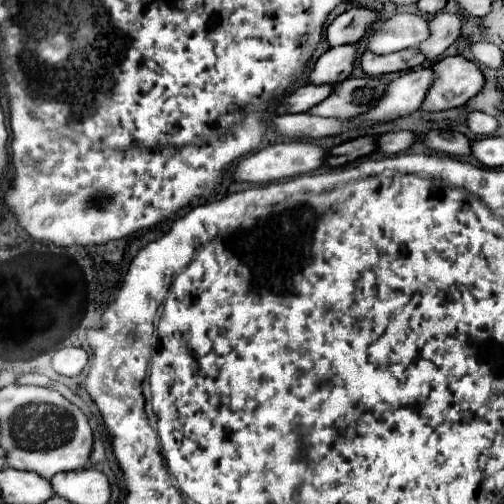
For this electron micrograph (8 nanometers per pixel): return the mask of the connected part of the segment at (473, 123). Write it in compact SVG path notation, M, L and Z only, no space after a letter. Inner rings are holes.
M472 111L472 113L468 113L468 127L472 133L488 137L496 131L498 121L492 115L486 115L482 111Z

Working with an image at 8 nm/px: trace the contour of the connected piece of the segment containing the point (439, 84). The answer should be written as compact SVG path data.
M462 55L444 57L432 65L434 83L422 103L424 111L444 111L462 107L484 85L484 75L474 61Z

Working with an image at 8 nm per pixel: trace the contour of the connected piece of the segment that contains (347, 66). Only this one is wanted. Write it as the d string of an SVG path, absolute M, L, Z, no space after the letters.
M354 45L332 47L320 55L320 59L314 63L308 79L312 85L340 83L350 75L350 71L354 67L354 59L356 59L356 47Z

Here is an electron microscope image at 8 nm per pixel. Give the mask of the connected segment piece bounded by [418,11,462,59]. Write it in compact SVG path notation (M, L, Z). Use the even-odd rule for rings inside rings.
M440 11L430 21L430 37L418 45L418 51L426 55L426 59L440 57L458 37L460 37L460 17Z

